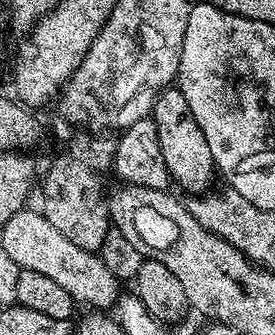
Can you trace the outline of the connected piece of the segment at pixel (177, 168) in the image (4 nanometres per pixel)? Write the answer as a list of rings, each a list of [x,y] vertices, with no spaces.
[[[178,85],[168,86],[155,97],[149,117],[156,124],[160,150],[169,178],[193,196],[206,193],[212,187],[210,184],[217,172],[215,161],[209,144],[206,143],[205,134],[201,126],[193,120],[193,111]]]

